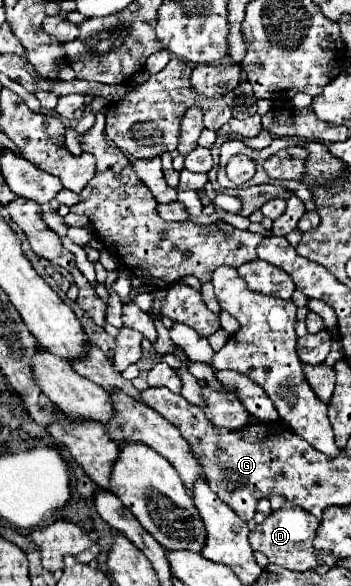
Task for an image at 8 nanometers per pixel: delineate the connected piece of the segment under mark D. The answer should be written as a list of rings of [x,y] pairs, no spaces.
[[[285,504],[279,510],[271,512],[267,520],[257,524],[253,532],[249,532],[249,544],[253,550],[263,552],[271,564],[279,564],[287,570],[313,570],[320,564],[320,561],[313,556],[315,552],[313,538],[315,538],[317,526],[319,526],[319,520],[315,516],[311,516],[309,512],[303,512],[303,508],[299,506]]]

